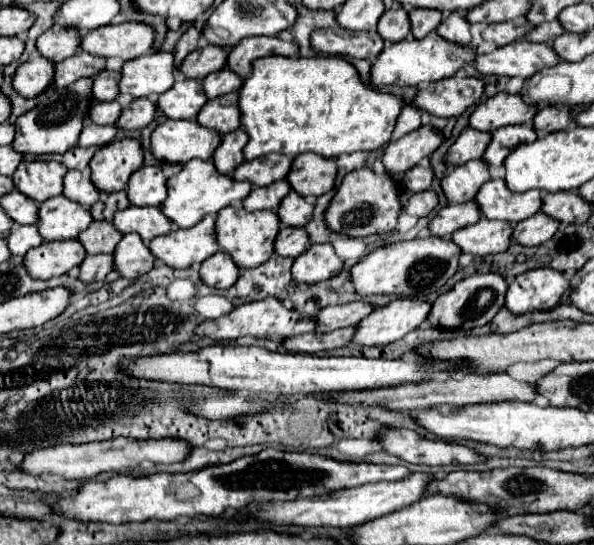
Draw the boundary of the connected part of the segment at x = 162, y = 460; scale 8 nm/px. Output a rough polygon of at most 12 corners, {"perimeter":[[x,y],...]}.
{"perimeter":[[112,438],[60,444],[20,468],[70,480],[144,464],[176,464],[184,440]]}

